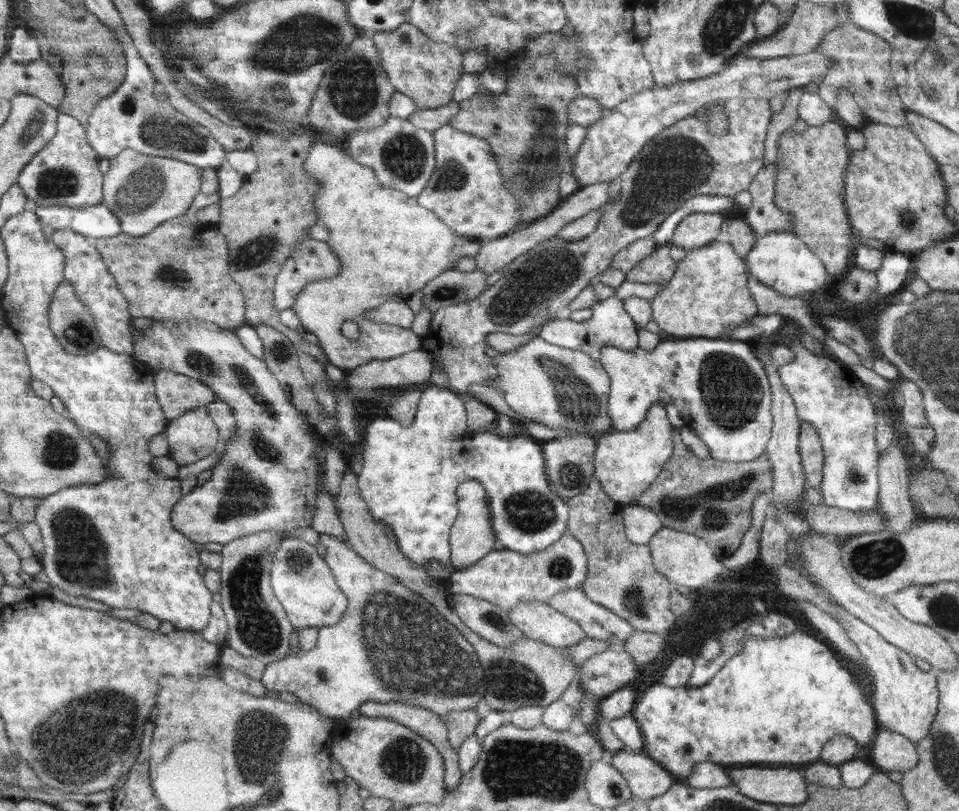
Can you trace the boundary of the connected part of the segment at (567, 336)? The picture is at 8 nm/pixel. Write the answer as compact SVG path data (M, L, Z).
M615 294L606 298L606 300L594 303L592 318L586 321L573 322L565 314L561 315L542 326L539 338L553 345L580 350L597 361L600 360L600 347L602 345L610 345L628 351L632 351L638 347L638 328L634 325L632 317L626 312L623 300L620 300Z

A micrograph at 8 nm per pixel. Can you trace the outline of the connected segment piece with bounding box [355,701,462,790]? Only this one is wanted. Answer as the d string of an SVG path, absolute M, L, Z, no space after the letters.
M369 701L364 702L355 715L369 718L386 718L390 721L398 722L398 724L402 724L402 726L406 726L406 728L413 730L413 732L418 734L421 738L428 740L443 757L445 768L444 784L446 784L446 789L456 790L458 783L460 783L460 779L462 779L462 772L460 772L460 768L458 768L458 751L454 751L449 744L447 740L447 726L436 714L416 706L401 704L400 702L378 703Z

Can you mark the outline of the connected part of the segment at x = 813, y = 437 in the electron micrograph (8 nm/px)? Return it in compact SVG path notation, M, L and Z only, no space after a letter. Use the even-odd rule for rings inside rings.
M800 420L799 451L806 482L814 488L821 487L823 474L822 441L816 427Z

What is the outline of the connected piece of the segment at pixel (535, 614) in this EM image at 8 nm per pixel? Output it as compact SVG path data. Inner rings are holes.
M518 601L509 617L527 638L554 648L573 646L587 636L576 620L558 612L549 602Z

